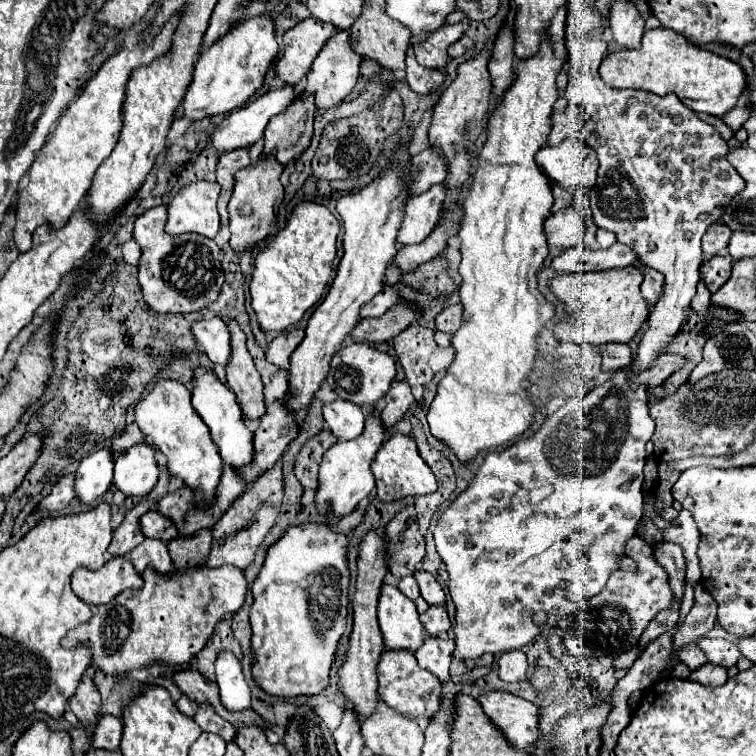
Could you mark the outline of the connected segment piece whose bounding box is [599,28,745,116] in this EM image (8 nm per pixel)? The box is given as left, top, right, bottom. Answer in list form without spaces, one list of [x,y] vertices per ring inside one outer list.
[[[667,28],[647,30],[643,34],[641,48],[609,52],[601,62],[599,74],[613,88],[647,90],[657,96],[677,94],[677,98],[687,108],[693,108],[693,112],[713,116],[723,116],[729,112],[745,90],[745,72],[741,72],[739,64],[703,48],[693,48]]]

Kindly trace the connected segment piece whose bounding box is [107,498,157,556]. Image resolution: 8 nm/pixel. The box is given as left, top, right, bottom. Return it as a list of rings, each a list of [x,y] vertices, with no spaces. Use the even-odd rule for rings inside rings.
[[[141,500],[135,508],[131,508],[123,522],[119,524],[119,528],[113,532],[113,540],[111,540],[111,546],[109,546],[109,554],[111,556],[125,556],[129,554],[137,544],[141,544],[145,540],[145,536],[141,534],[141,516],[147,512],[147,510],[153,510],[157,506],[155,500]]]

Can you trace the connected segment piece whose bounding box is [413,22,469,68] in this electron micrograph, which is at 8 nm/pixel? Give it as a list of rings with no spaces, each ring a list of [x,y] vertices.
[[[457,22],[457,24],[443,24],[441,28],[429,32],[421,44],[413,46],[415,58],[425,68],[445,68],[447,64],[447,48],[457,42],[465,32],[469,24]]]

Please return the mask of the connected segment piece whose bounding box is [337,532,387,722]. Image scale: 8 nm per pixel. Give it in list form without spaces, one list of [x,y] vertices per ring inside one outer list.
[[[369,532],[359,548],[359,574],[357,574],[357,590],[353,594],[353,630],[349,636],[349,648],[345,650],[345,660],[337,670],[339,678],[339,690],[343,692],[347,704],[357,714],[357,720],[363,722],[371,712],[375,712],[379,694],[377,694],[377,662],[383,652],[383,634],[379,630],[377,622],[377,596],[379,588],[383,584],[383,576],[387,572],[387,556],[379,554],[379,548],[383,548],[383,534]]]

